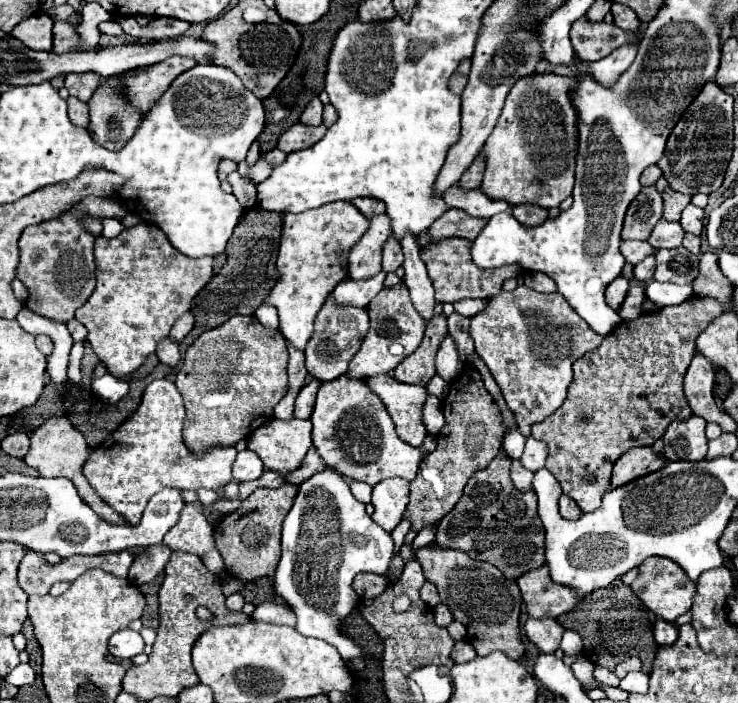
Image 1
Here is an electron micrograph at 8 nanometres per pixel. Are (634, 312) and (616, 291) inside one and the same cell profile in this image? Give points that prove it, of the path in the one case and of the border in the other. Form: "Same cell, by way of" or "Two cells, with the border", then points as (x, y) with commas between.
Two cells, with the border (617, 311), (625, 301), (627, 292), (630, 288), (631, 281)

